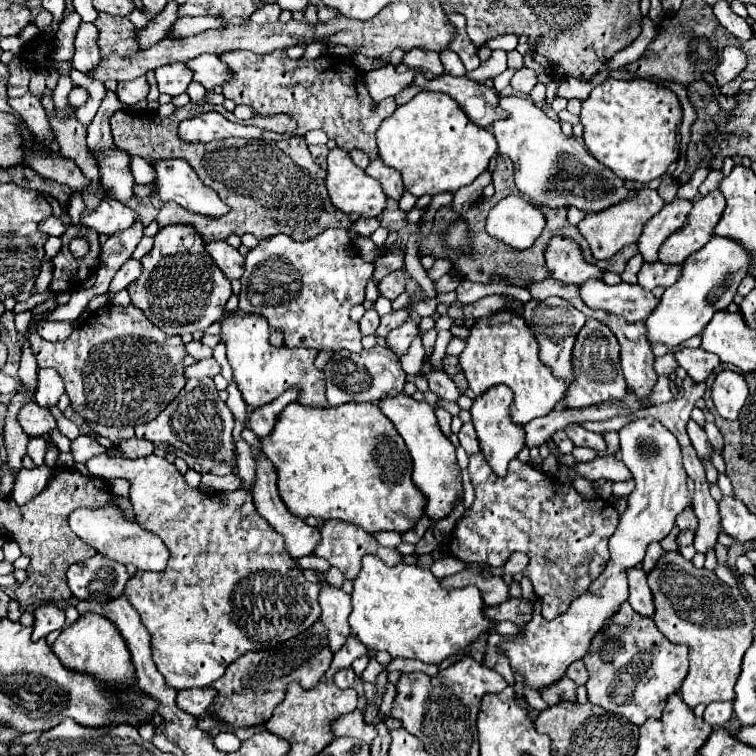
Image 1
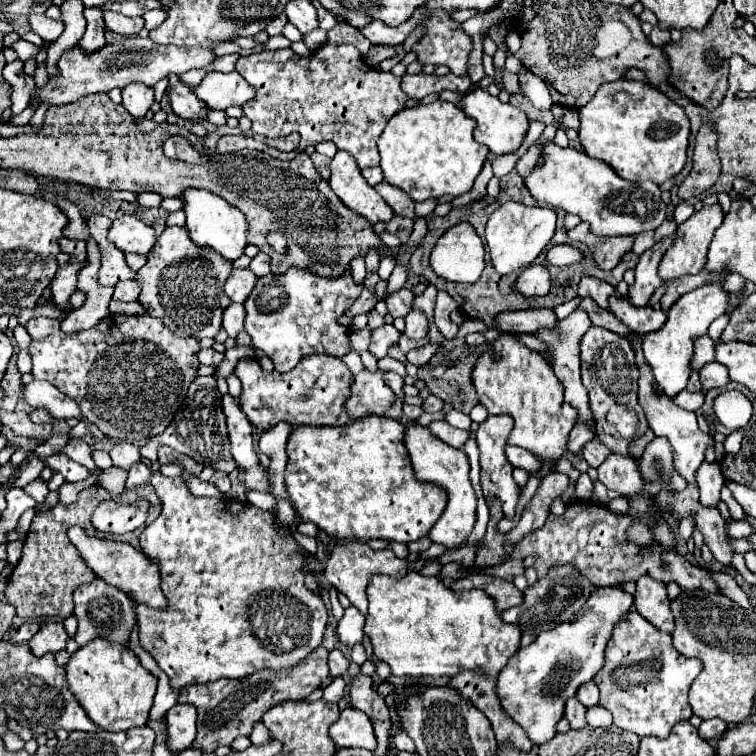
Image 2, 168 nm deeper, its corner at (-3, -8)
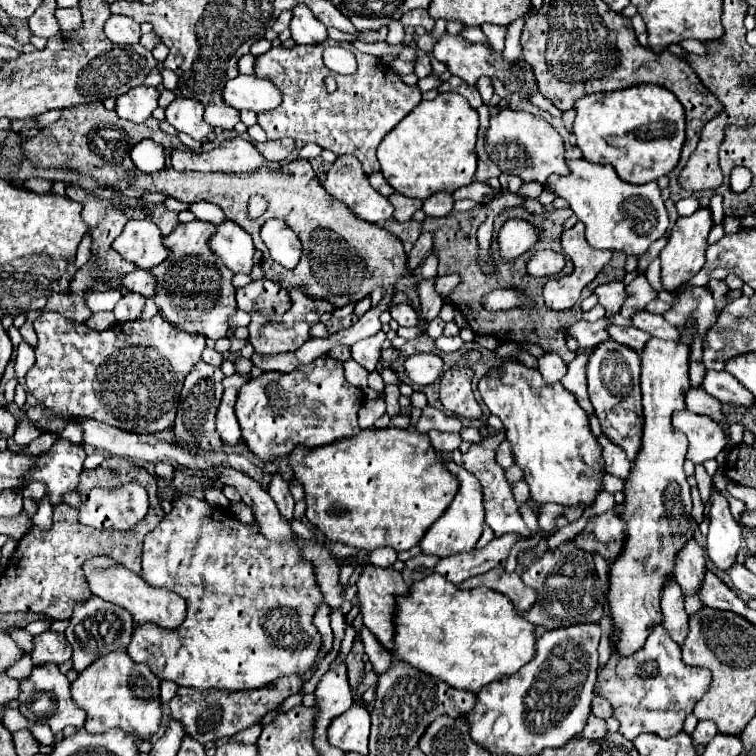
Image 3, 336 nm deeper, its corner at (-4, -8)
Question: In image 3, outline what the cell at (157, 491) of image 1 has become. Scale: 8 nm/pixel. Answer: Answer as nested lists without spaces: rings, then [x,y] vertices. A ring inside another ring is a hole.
[[[180,496],[178,500],[174,500],[174,508],[170,514],[164,516],[164,520],[146,534],[142,548],[142,572],[140,576],[152,584],[152,586],[162,586],[168,590],[174,590],[178,596],[182,596],[186,600],[186,620],[182,622],[182,628],[178,628],[178,632],[166,632],[164,628],[158,628],[156,624],[144,624],[142,628],[136,628],[132,632],[132,642],[128,644],[126,652],[134,662],[144,662],[160,680],[172,680],[178,686],[190,686],[190,688],[198,688],[200,692],[204,690],[254,690],[254,688],[264,688],[268,684],[272,684],[276,678],[280,676],[290,676],[290,674],[306,674],[318,660],[318,650],[320,650],[320,634],[316,630],[316,626],[312,624],[314,618],[314,610],[316,604],[322,602],[322,596],[316,592],[316,584],[314,584],[314,576],[312,576],[312,564],[308,564],[306,560],[300,560],[298,556],[298,546],[296,544],[274,544],[270,540],[266,540],[260,532],[258,532],[258,524],[242,524],[236,520],[236,516],[232,512],[220,508],[220,506],[212,506],[206,500],[194,498],[194,496]]]

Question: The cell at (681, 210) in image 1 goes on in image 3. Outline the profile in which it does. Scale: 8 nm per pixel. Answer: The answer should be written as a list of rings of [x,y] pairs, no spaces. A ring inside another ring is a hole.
[[[638,276],[632,284],[626,286],[626,292],[626,304],[620,308],[620,316],[624,318],[632,318],[638,310],[644,310],[644,306],[656,298],[656,290],[648,284],[646,276]]]

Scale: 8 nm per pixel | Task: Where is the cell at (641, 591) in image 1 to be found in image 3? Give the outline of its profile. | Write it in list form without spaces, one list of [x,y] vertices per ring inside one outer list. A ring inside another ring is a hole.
[[[674,580],[666,584],[662,592],[662,612],[664,612],[662,626],[668,630],[670,638],[676,640],[676,644],[682,644],[688,634],[688,614],[684,610],[684,594]]]

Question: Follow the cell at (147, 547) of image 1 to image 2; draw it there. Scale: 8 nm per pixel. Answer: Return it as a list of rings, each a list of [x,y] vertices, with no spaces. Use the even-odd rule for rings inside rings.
[[[71,526],[67,530],[67,536],[69,536],[69,540],[73,540],[73,544],[81,552],[81,556],[85,558],[89,568],[99,578],[103,578],[105,582],[125,590],[131,596],[135,596],[137,604],[143,602],[151,608],[165,608],[165,596],[163,596],[163,590],[161,590],[159,566],[147,554],[143,554],[141,548],[135,548],[127,542],[113,542],[113,540],[103,540],[103,538],[89,536],[81,526]]]

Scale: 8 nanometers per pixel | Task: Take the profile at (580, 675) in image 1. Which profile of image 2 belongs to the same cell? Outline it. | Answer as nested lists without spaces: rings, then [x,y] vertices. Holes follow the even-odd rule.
[[[591,680],[587,684],[583,684],[579,690],[577,690],[577,700],[583,704],[583,706],[595,706],[597,700],[599,700],[599,688],[597,684]]]

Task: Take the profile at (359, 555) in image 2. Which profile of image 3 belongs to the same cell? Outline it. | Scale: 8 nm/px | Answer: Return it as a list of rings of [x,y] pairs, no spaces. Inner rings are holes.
[[[372,564],[366,566],[358,580],[358,602],[364,618],[364,626],[378,638],[378,642],[392,652],[394,650],[394,614],[396,614],[396,596],[404,596],[408,592],[408,586],[404,584],[400,572],[392,568],[376,568]]]

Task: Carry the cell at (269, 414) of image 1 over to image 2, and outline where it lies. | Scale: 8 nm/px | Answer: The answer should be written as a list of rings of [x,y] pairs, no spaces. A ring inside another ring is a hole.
[[[279,422],[269,430],[261,432],[259,436],[259,450],[271,458],[269,478],[273,480],[273,492],[277,492],[277,496],[287,496],[285,484],[283,484],[283,472],[287,464],[285,444],[289,434],[291,434],[291,426],[287,422]]]

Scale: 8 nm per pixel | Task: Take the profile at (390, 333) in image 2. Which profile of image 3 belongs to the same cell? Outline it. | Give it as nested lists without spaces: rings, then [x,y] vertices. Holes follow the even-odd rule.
[[[380,330],[378,334],[352,344],[350,346],[352,360],[356,360],[364,370],[372,372],[376,368],[378,360],[380,360],[380,346],[382,346],[384,340],[386,340],[386,334]]]

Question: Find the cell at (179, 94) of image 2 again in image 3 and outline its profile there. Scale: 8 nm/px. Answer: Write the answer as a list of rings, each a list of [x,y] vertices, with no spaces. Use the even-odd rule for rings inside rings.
[[[178,96],[166,108],[166,120],[178,132],[184,132],[184,134],[192,136],[194,140],[202,140],[202,138],[206,138],[206,136],[210,136],[214,132],[214,128],[204,122],[202,114],[204,114],[202,104],[198,104],[196,100],[186,100],[182,96]]]

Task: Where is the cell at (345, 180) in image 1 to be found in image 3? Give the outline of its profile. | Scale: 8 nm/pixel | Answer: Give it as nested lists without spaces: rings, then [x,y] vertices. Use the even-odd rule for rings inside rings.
[[[338,156],[328,170],[324,188],[364,222],[378,224],[392,218],[392,204],[370,186],[362,164],[354,156]]]

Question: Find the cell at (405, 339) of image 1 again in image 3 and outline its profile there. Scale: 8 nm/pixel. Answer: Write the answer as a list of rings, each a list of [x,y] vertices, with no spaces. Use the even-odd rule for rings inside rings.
[[[434,278],[420,280],[418,294],[422,300],[422,316],[426,316],[426,322],[430,322],[432,318],[438,316],[442,304],[444,304],[444,298],[434,290]]]

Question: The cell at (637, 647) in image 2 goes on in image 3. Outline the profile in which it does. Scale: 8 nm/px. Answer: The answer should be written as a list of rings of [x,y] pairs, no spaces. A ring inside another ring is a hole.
[[[658,626],[652,628],[642,650],[634,652],[626,660],[618,660],[614,654],[608,664],[598,672],[596,690],[604,696],[612,708],[614,718],[620,722],[620,734],[628,740],[648,732],[660,738],[670,738],[682,732],[684,718],[692,714],[694,704],[710,688],[710,670],[694,668],[682,662],[680,646]]]

